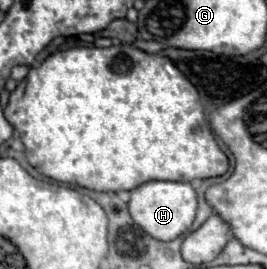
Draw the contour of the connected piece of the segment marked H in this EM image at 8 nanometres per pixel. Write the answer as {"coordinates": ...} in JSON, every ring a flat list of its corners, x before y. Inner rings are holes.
{"coordinates":[[152,180,146,184,140,184,138,188,130,190,128,200,128,212,132,220,152,238,156,240,174,240,182,236,194,222,196,216,196,192,188,182,160,182]]}

